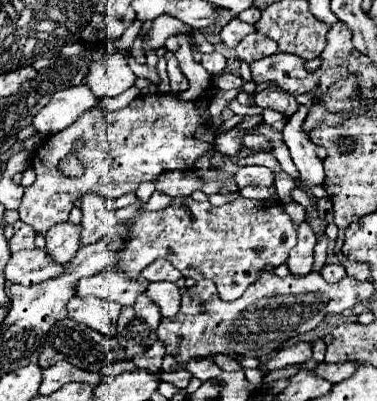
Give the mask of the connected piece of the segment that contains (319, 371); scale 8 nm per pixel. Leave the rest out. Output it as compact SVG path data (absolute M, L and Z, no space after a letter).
M323 362L313 372L317 376L329 380L331 384L337 384L337 382L349 378L355 370L357 370L357 364L353 364L353 362L345 362L345 364L327 364L327 362Z

